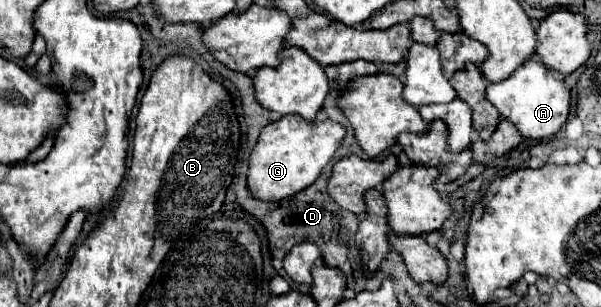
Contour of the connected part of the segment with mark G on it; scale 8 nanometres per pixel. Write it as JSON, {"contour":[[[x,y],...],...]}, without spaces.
{"contour":[[[285,115],[269,123],[249,159],[249,191],[261,201],[287,199],[317,181],[325,165],[333,159],[335,151],[345,139],[345,127],[331,119],[305,121],[301,115]]]}

